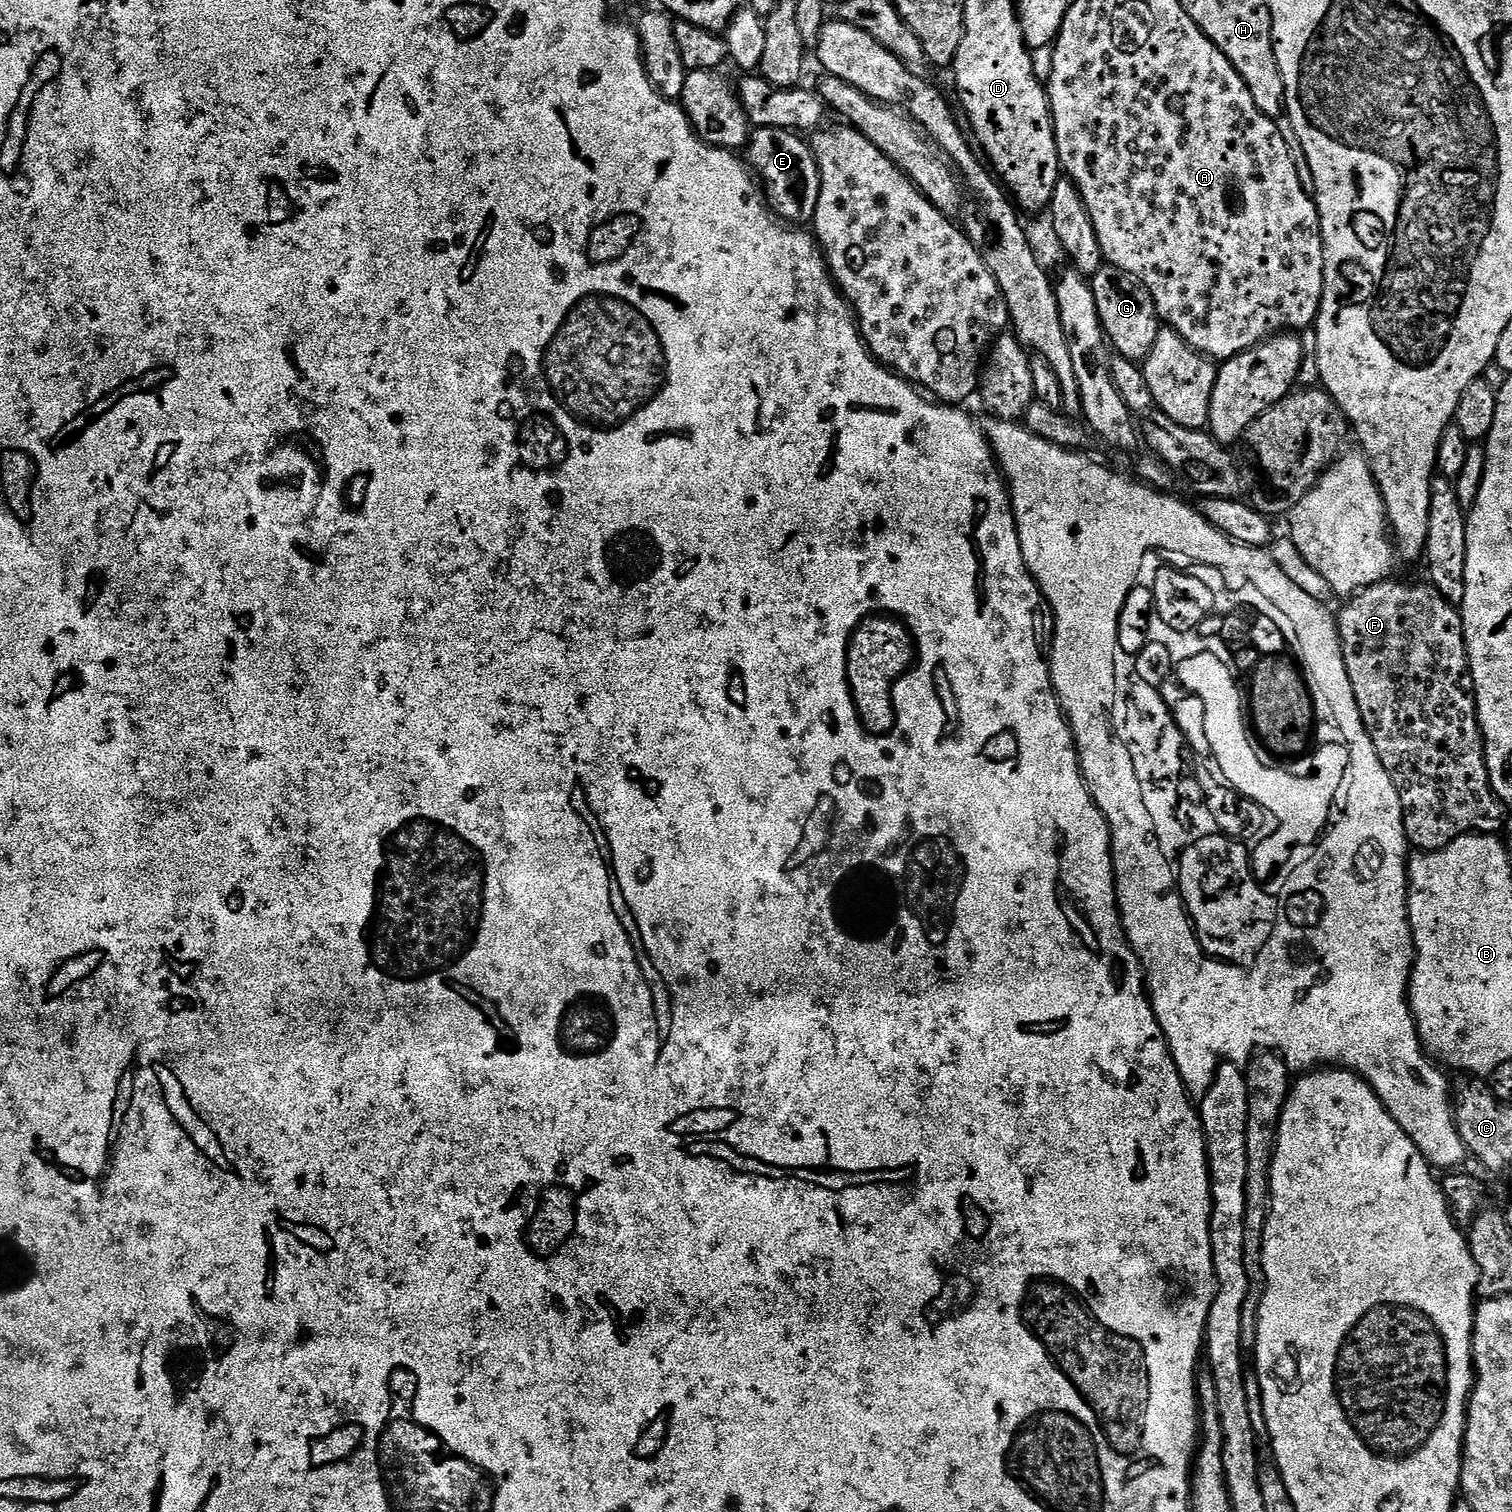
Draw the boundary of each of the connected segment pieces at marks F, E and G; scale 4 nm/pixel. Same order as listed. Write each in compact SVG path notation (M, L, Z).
M1389 578L1382 584L1365 588L1363 592L1351 597L1348 604L1336 616L1336 629L1340 635L1342 658L1346 666L1346 674L1350 678L1350 686L1354 690L1356 705L1360 711L1360 721L1366 726L1370 742L1374 742L1374 750L1378 754L1378 762L1390 774L1390 782L1394 782L1394 790L1398 790L1398 798L1404 811L1404 829L1408 835L1408 843L1416 852L1433 852L1450 846L1471 832L1503 833L1506 809L1496 796L1488 777L1488 767L1484 757L1484 734L1480 730L1480 720L1476 717L1476 687L1472 681L1472 671L1468 661L1468 647L1464 637L1464 617L1461 609L1455 604L1446 602L1442 594L1430 582L1424 584L1399 584L1396 578Z
M756 128L748 137L747 152L746 163L773 213L792 226L811 225L816 218L820 193L820 171L811 143L787 128Z
M1105 263L1098 274L1090 277L1090 283L1094 302L1098 306L1100 324L1108 335L1108 343L1115 355L1142 362L1150 354L1150 350L1154 350L1154 341L1162 327L1154 298L1150 298L1150 290L1146 290L1146 286L1142 286L1142 282L1134 278L1134 274L1126 274L1126 270L1110 263Z

